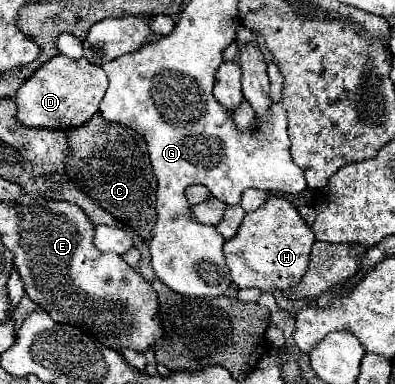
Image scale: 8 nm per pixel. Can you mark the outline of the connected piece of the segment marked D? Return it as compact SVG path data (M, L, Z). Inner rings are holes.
M55 55L51 57L47 63L43 63L17 91L17 121L25 127L57 127L57 129L73 129L73 127L81 127L83 123L87 123L97 111L99 111L99 103L103 99L107 87L107 75L105 71L101 71L99 65L89 63L85 57L81 59L69 59L63 55Z

